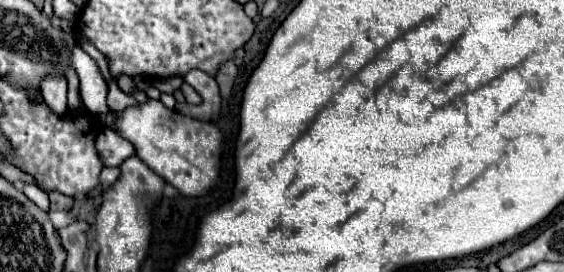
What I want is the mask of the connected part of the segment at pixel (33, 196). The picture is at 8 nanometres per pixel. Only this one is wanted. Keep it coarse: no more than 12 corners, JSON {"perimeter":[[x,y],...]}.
{"perimeter":[[23,185],[39,209],[49,211],[49,197],[35,185]]}

